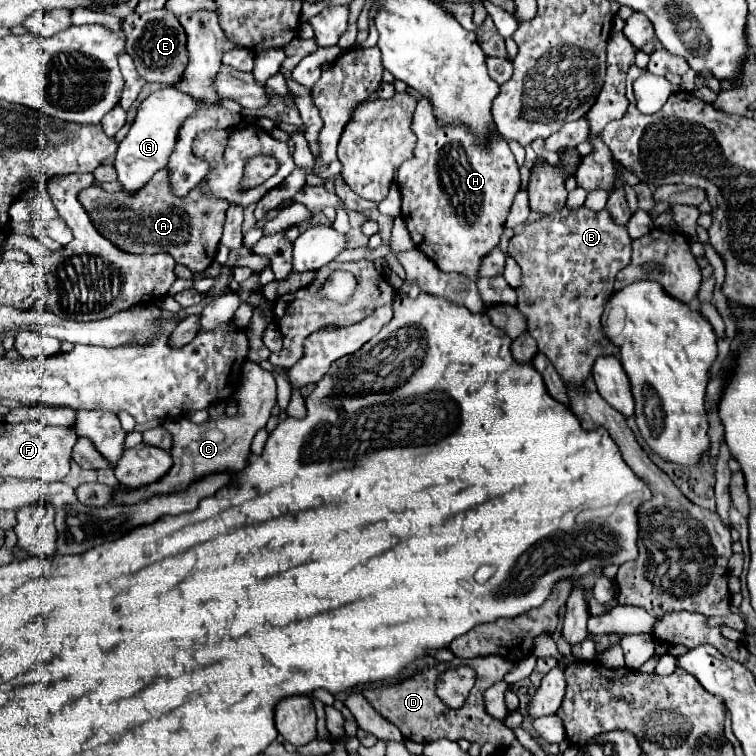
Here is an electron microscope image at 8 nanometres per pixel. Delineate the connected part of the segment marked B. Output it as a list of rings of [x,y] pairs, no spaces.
[[[586,206],[576,210],[562,208],[560,212],[542,216],[524,224],[524,230],[516,234],[508,244],[508,254],[522,268],[522,284],[516,288],[516,308],[528,322],[528,332],[538,342],[538,350],[546,354],[562,376],[564,384],[580,386],[590,374],[592,364],[602,354],[618,354],[618,348],[600,332],[600,316],[606,298],[614,292],[616,274],[630,262],[630,236],[624,226],[614,224],[610,212],[594,212]]]

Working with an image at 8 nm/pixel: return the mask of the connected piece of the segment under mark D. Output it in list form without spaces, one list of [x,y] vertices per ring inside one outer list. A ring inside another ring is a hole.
[[[480,656],[478,658],[478,670],[476,672],[476,684],[470,692],[468,702],[458,708],[452,710],[448,708],[436,694],[436,682],[438,682],[438,674],[440,668],[426,668],[422,672],[418,672],[416,676],[404,680],[402,684],[394,684],[394,686],[382,686],[382,688],[374,688],[374,690],[366,690],[364,696],[366,700],[378,708],[378,712],[392,720],[394,726],[398,726],[398,730],[404,734],[404,738],[426,744],[426,742],[434,742],[438,738],[448,738],[448,740],[460,740],[466,738],[470,742],[476,744],[494,744],[496,748],[506,748],[508,744],[512,744],[516,740],[514,732],[508,730],[506,726],[502,726],[500,720],[492,718],[486,714],[484,710],[484,690],[488,690],[492,684],[504,680],[506,672],[512,668],[512,662],[502,658],[502,656]]]

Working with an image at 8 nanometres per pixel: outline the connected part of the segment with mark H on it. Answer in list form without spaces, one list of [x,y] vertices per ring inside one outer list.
[[[426,98],[418,102],[412,130],[418,138],[414,156],[398,168],[402,218],[416,248],[434,260],[442,272],[458,272],[476,280],[480,258],[498,246],[514,194],[520,188],[520,172],[514,154],[504,136],[496,132],[496,126],[490,126],[482,138],[474,136],[470,128],[462,128],[462,124],[438,124],[438,120],[434,120],[434,108],[430,108],[430,100]]]

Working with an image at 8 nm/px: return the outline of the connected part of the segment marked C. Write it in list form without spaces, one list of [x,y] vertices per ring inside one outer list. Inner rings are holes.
[[[246,362],[242,370],[242,384],[236,392],[238,402],[238,414],[236,416],[214,416],[212,408],[208,408],[210,418],[204,424],[192,424],[186,416],[178,416],[172,420],[164,420],[164,428],[174,436],[172,442],[172,462],[174,466],[162,480],[136,488],[136,490],[120,490],[120,486],[114,488],[114,496],[110,504],[136,504],[138,500],[146,500],[146,496],[156,496],[162,492],[178,492],[178,488],[186,488],[190,480],[196,480],[198,476],[206,476],[206,472],[226,472],[226,468],[240,470],[246,466],[246,458],[250,454],[250,444],[254,434],[266,426],[272,406],[276,402],[276,378],[274,372],[264,370],[256,362]]]

